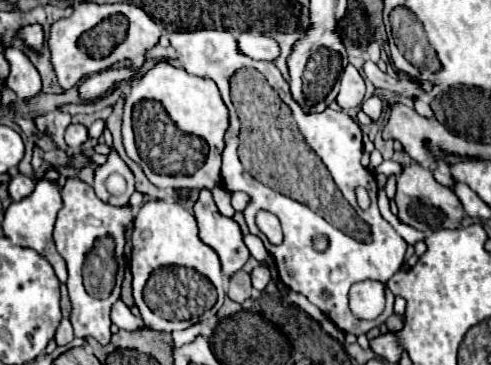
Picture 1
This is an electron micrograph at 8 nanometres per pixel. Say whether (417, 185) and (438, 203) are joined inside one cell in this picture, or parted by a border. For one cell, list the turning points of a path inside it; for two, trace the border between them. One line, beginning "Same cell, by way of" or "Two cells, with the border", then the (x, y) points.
Same cell, by way of (430, 189)

